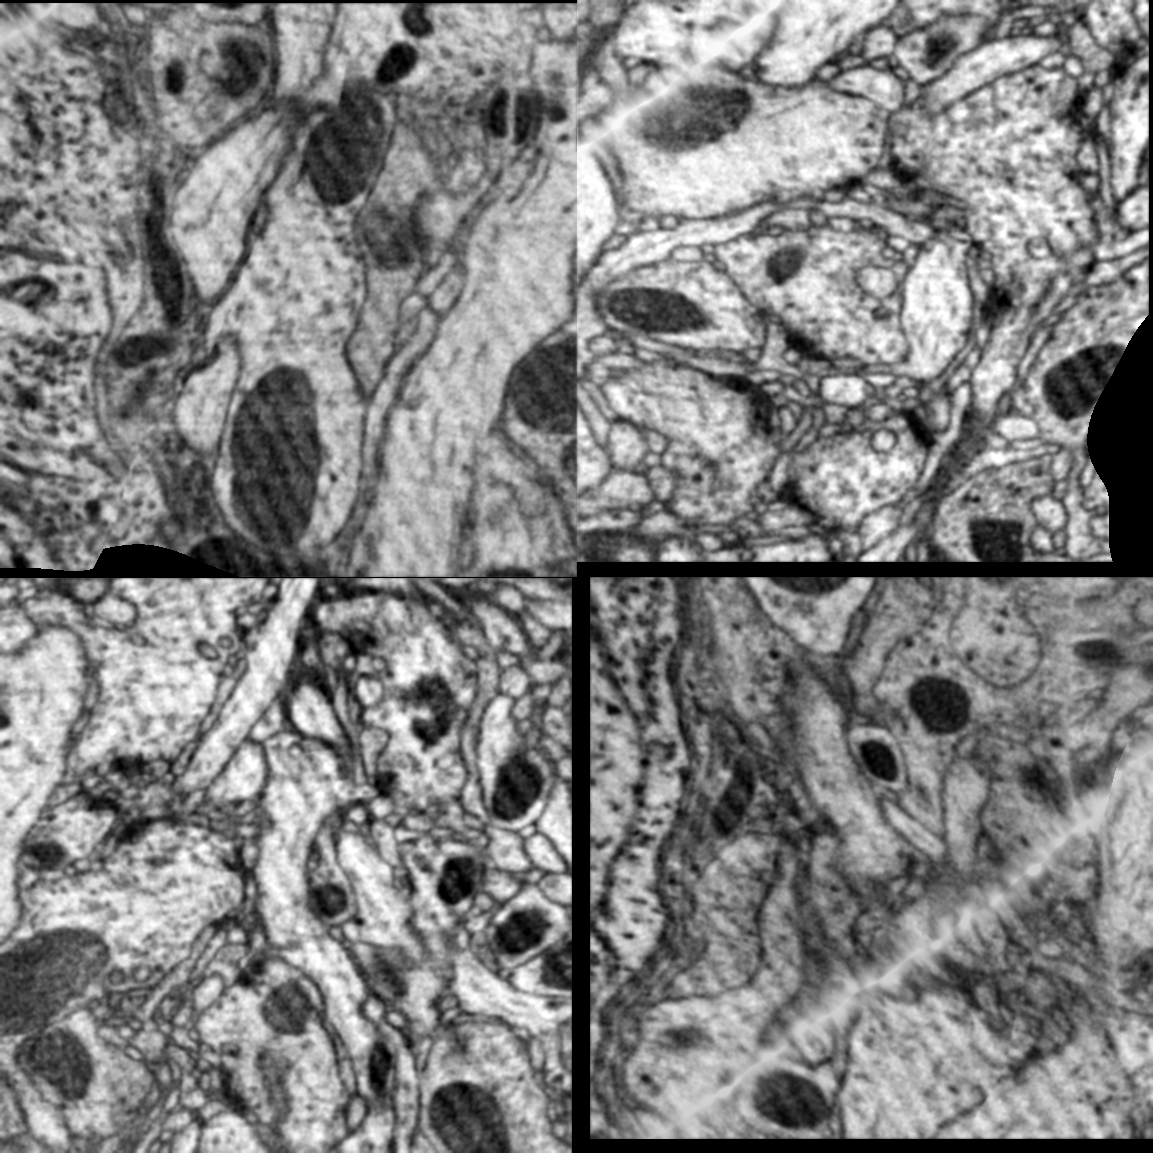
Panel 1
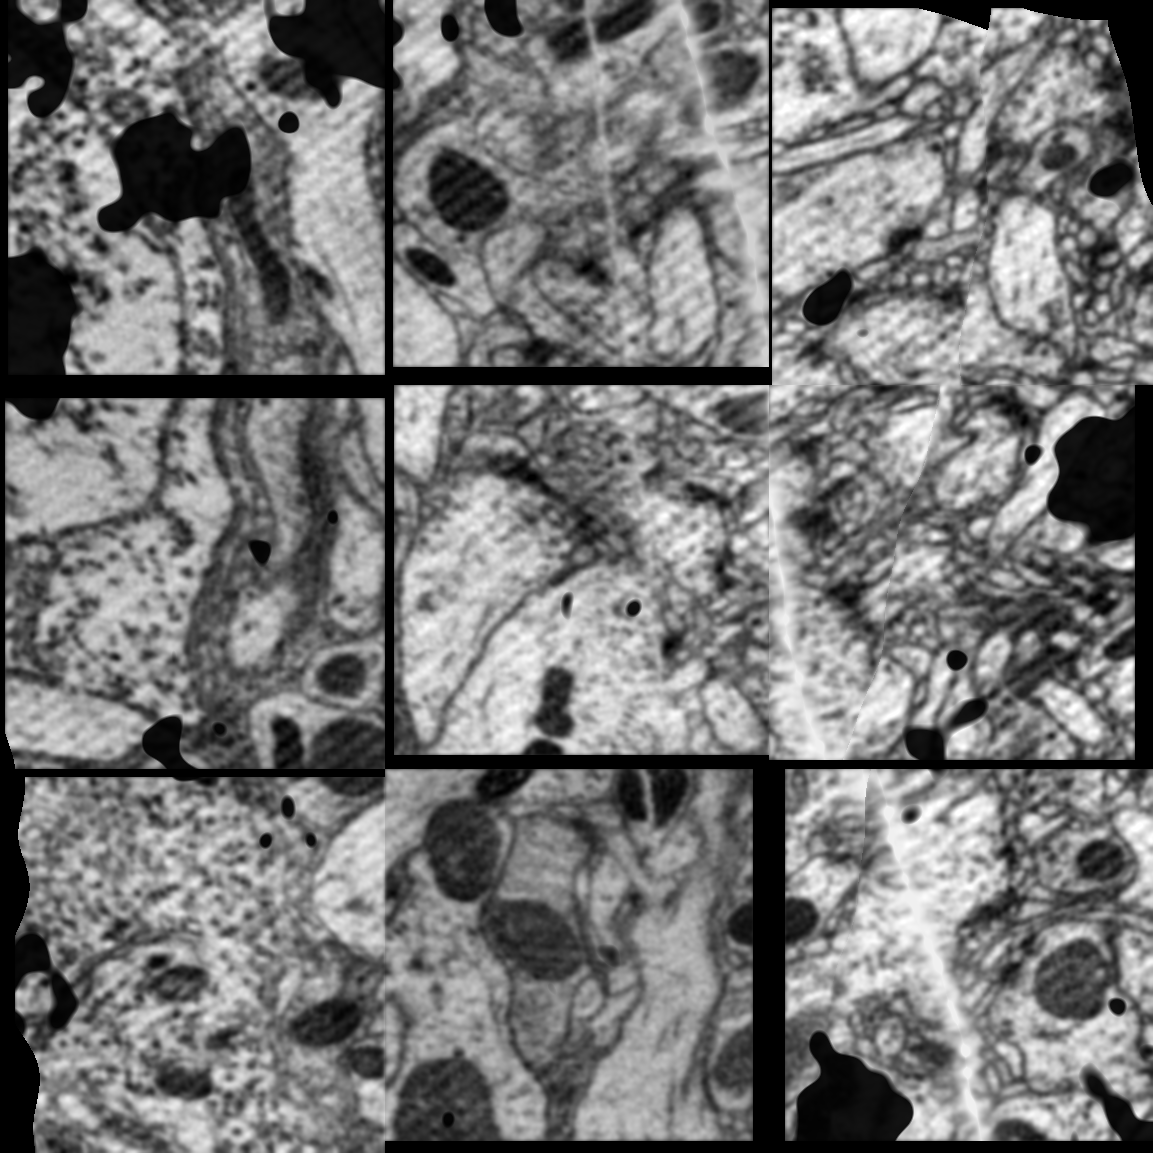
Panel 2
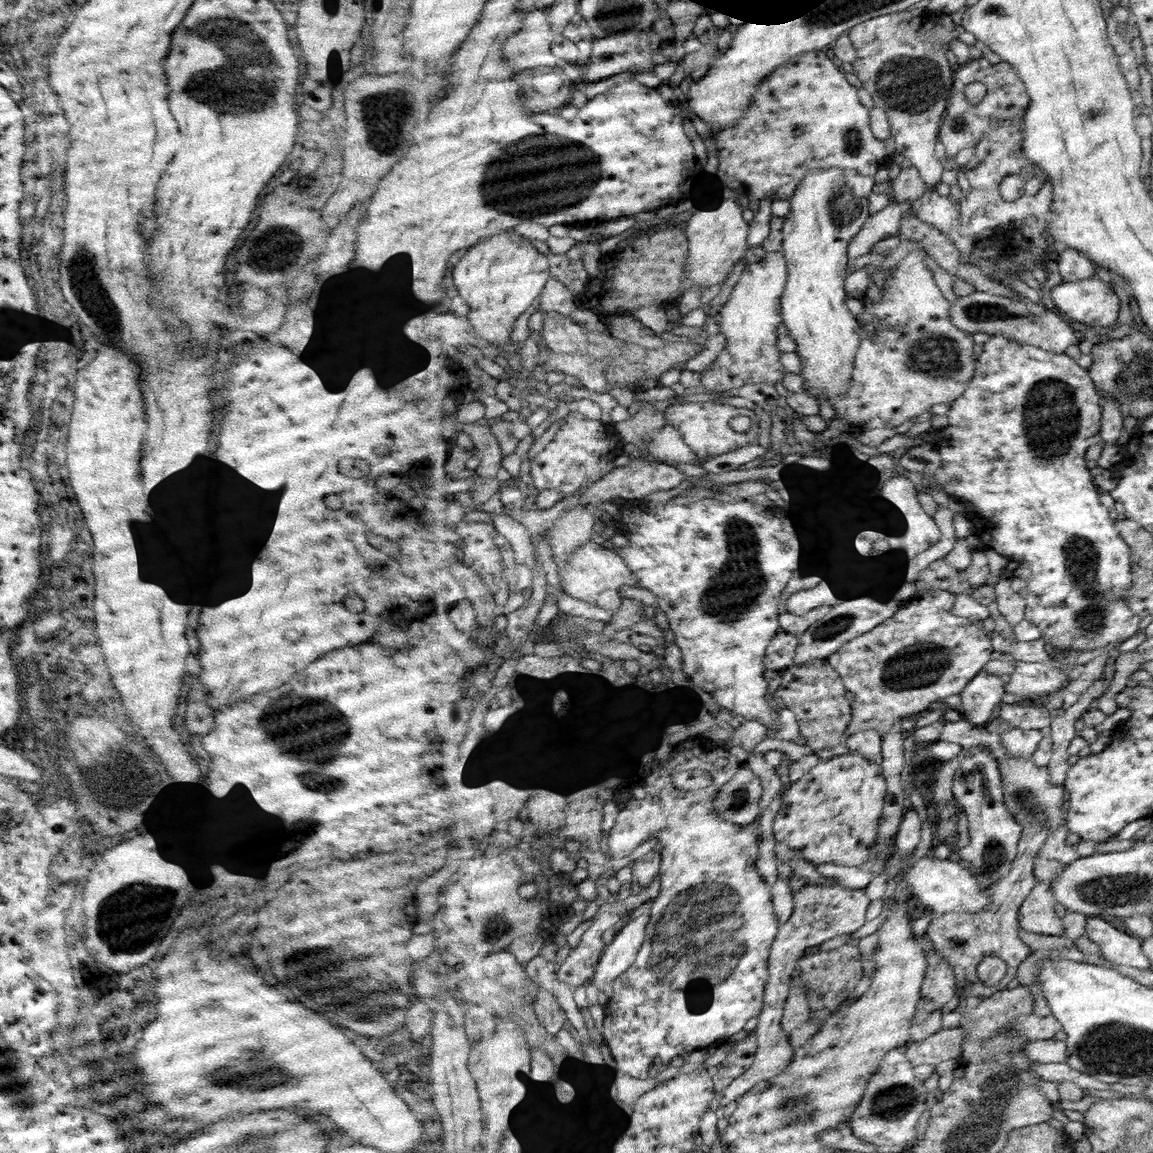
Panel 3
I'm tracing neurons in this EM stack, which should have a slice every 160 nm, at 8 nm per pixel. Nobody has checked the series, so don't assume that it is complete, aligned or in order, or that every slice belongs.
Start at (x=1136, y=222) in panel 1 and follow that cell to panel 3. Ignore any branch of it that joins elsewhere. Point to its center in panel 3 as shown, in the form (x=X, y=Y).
(x=1097, y=302)

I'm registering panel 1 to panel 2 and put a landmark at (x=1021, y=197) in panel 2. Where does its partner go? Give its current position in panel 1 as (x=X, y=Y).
(x=947, y=209)

